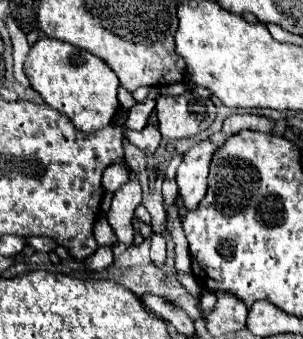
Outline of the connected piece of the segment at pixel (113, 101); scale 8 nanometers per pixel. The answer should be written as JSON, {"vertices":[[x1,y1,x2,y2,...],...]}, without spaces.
{"vertices":[[42,36,30,48,24,60,24,74,28,76,32,88,42,96,42,100,50,108,68,116,70,122,86,134,94,134,108,126,120,108,120,80,112,72,112,68,94,54,80,50,68,42]]}

